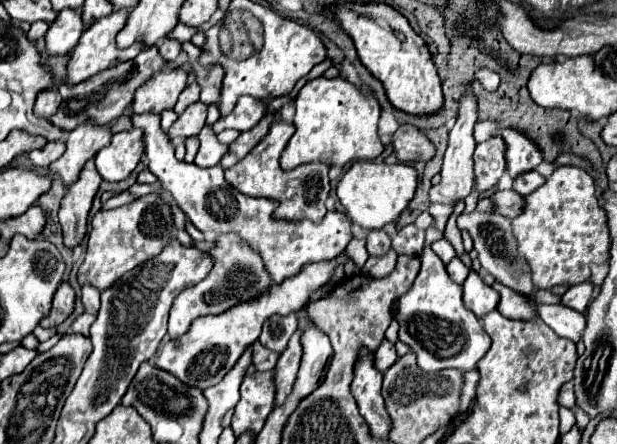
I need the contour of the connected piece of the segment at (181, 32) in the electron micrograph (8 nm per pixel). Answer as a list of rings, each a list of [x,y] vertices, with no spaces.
[[[178,23],[178,25],[168,33],[168,37],[174,37],[176,41],[184,43],[184,41],[190,41],[190,37],[192,37],[194,33],[196,33],[196,29],[192,29],[192,27],[188,27],[188,25]]]

